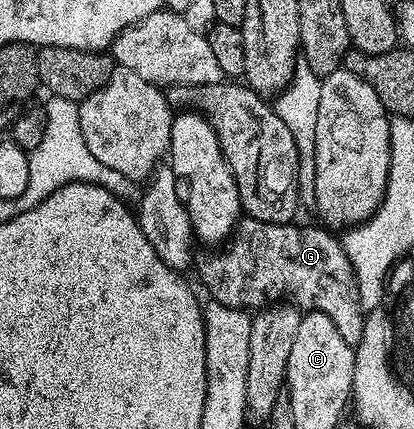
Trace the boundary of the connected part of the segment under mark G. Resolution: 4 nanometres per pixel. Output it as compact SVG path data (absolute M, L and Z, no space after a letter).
M243 216L239 220L238 224L234 226L233 233L230 234L228 240L219 248L217 251L219 253L206 253L197 258L196 270L198 269L198 277L200 280L206 284L206 289L211 298L215 301L219 301L221 304L227 305L230 308L243 309L251 307L250 305L258 305L257 307L262 307L267 304L266 297L270 297L274 292L282 293L286 292L291 302L299 310L302 311L313 311L316 313L323 313L328 315L328 319L332 319L332 323L336 323L336 331L340 331L340 336L344 338L344 343L349 345L357 346L362 338L362 332L364 331L364 310L362 308L362 302L358 300L358 280L354 277L354 268L352 263L348 259L348 255L342 249L342 242L336 236L333 237L331 230L326 227L321 227L322 229L317 229L314 225L298 225L299 223L291 223L288 225L277 225L276 223L264 223L260 219L255 217Z

